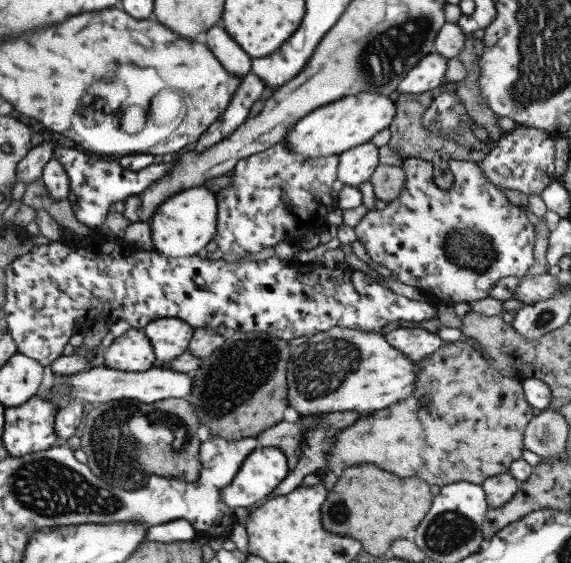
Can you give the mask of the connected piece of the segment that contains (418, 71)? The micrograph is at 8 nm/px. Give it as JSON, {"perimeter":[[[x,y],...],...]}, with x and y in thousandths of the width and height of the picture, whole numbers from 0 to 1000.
{"perimeter":[[[765,94],[741,101],[699,146],[695,160],[706,165],[744,165],[762,158],[778,144],[783,108],[786,107]]]}

